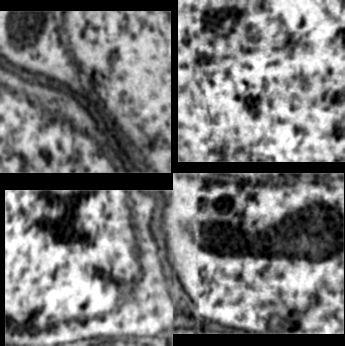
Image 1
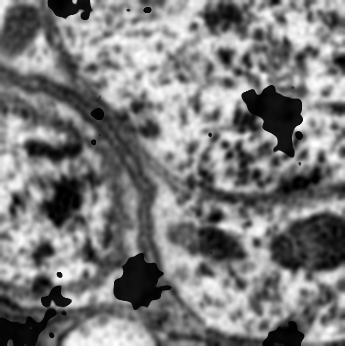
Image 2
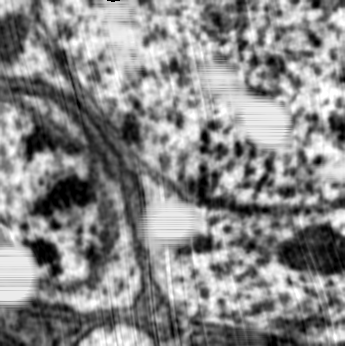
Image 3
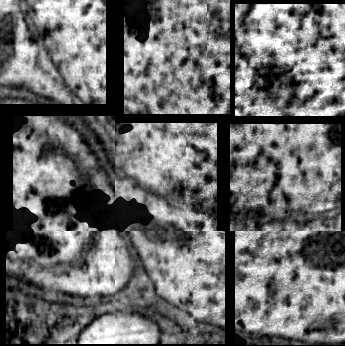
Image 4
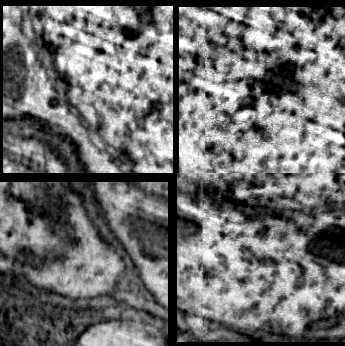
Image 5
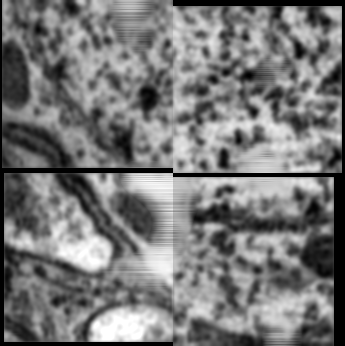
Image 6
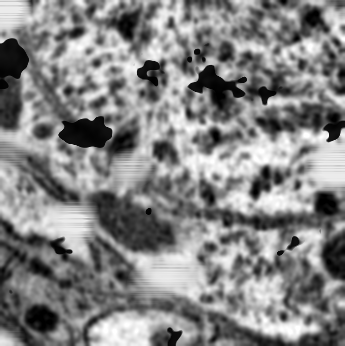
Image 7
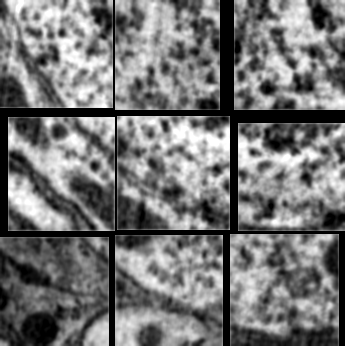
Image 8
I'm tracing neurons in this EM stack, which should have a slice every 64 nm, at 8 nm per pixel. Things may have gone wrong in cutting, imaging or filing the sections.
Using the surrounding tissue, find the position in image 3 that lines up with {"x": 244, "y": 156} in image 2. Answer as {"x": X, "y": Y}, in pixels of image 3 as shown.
{"x": 243, "y": 151}

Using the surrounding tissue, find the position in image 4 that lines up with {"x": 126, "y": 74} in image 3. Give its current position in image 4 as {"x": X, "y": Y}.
{"x": 134, "y": 75}

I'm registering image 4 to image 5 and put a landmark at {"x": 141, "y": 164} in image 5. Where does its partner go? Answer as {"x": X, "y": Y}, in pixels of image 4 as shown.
{"x": 125, "y": 165}

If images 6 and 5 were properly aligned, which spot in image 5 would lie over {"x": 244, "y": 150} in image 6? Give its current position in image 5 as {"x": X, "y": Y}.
{"x": 254, "y": 150}

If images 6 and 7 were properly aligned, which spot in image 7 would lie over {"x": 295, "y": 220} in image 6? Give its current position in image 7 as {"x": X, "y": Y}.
{"x": 308, "y": 213}

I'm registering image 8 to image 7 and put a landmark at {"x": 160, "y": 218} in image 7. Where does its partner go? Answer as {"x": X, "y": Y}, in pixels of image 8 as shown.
{"x": 166, "y": 214}

